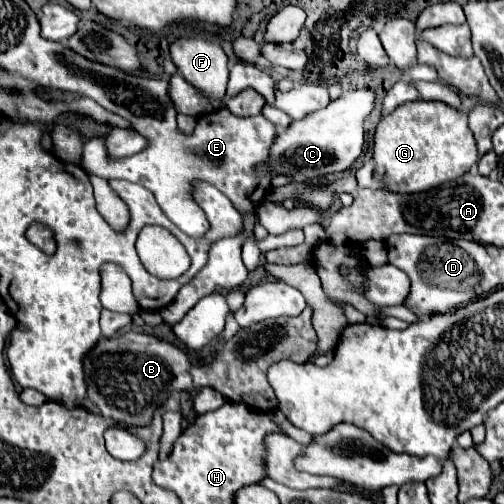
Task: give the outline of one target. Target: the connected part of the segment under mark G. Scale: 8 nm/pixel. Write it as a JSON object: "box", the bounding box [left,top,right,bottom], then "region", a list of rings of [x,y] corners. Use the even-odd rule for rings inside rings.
{"box":[374,101,478,193],"region":[[[410,101],[384,115],[374,133],[374,163],[380,187],[396,193],[420,193],[458,179],[478,161],[468,115],[442,101]]]}

